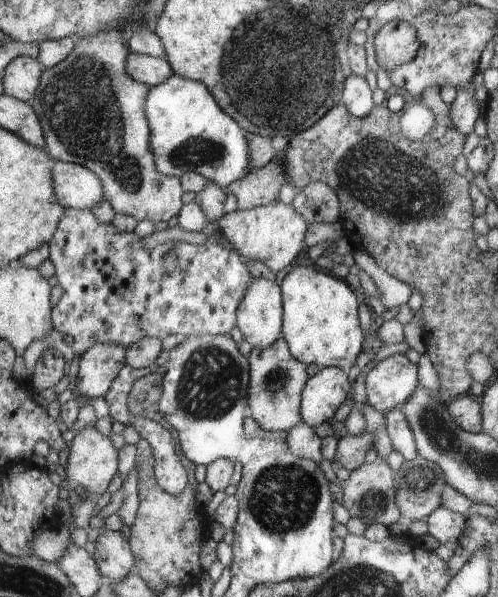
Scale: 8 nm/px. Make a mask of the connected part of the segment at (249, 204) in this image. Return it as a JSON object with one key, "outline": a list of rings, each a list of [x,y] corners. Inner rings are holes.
{"outline":[[[280,155],[269,164],[249,171],[244,178],[233,181],[227,192],[237,199],[237,210],[244,211],[278,200],[281,170],[286,173]]]}

